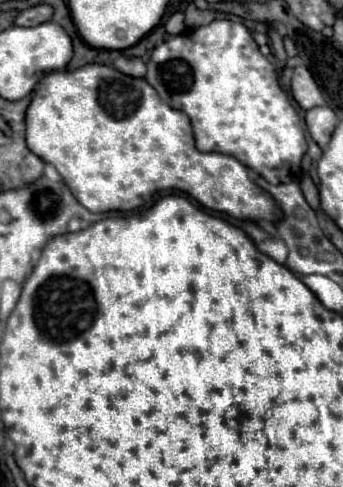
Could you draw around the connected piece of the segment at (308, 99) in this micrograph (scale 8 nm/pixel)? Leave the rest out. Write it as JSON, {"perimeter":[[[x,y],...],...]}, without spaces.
{"perimeter":[[[296,66],[294,68],[294,76],[292,76],[292,92],[294,92],[294,100],[300,104],[300,108],[310,110],[314,106],[324,106],[324,98],[322,92],[318,88],[318,84],[314,82],[312,74],[304,68],[304,66]]]}

